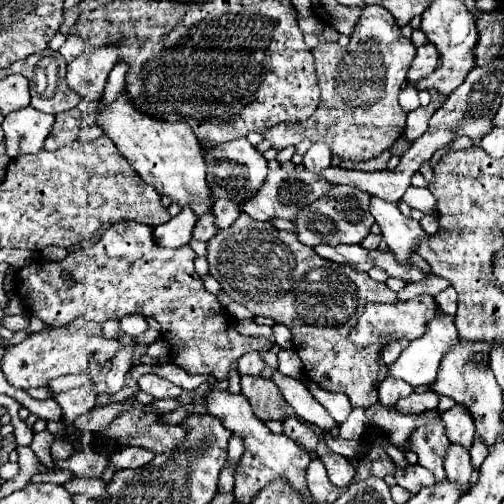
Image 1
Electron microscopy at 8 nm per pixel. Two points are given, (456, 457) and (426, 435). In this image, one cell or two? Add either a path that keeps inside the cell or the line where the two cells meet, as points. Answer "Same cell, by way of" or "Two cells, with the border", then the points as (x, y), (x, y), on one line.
Two cells, with the border (446, 479), (444, 461), (447, 457), (447, 452), (449, 451), (450, 445), (452, 443)

